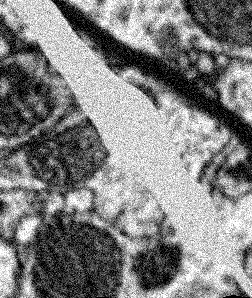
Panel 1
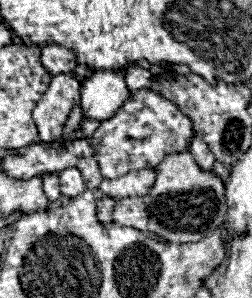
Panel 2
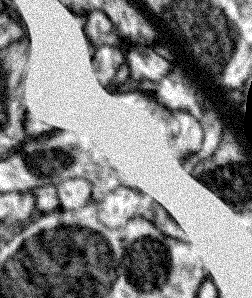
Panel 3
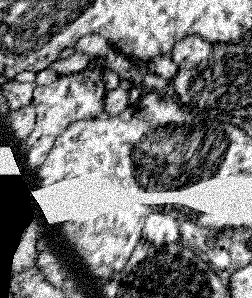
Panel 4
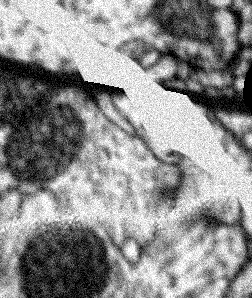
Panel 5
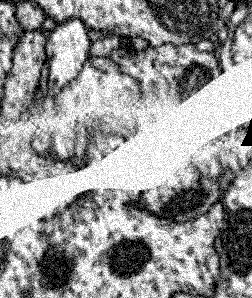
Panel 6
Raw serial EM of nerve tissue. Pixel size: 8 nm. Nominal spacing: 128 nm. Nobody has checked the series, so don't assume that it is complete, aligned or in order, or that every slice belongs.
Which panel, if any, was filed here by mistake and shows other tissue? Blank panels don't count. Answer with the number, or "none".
none

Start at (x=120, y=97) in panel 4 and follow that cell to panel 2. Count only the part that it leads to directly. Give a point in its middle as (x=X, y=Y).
(x=104, y=92)

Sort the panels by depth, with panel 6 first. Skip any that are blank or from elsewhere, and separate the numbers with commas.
6, 2, 3, 1, 4, 5

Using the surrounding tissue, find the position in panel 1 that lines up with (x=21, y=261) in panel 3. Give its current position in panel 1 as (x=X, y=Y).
(x=54, y=250)

